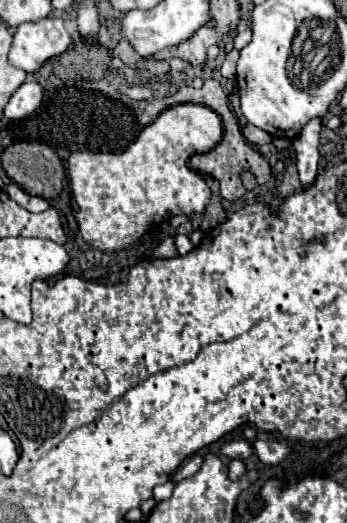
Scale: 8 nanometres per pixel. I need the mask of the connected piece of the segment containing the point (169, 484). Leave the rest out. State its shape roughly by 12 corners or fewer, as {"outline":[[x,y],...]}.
{"outline":[[169,480],[156,486],[153,499],[160,502],[170,498],[175,485]]}

